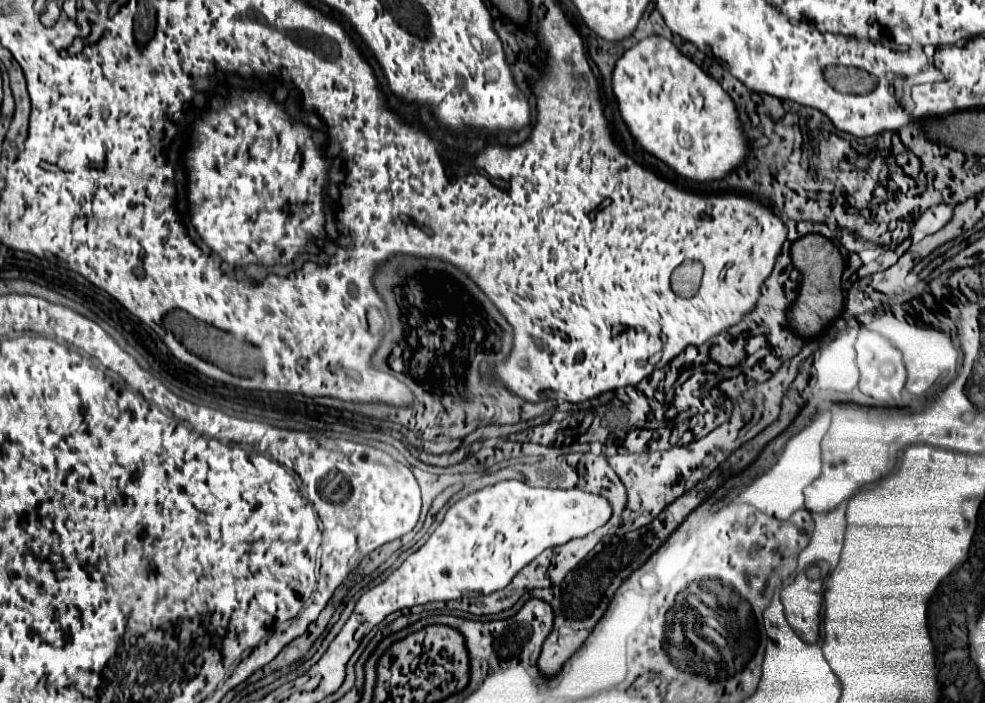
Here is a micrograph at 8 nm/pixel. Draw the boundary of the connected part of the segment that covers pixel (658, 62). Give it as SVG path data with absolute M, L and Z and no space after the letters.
M651 36L631 46L615 66L613 92L619 102L619 112L633 138L643 146L643 150L669 164L677 174L697 182L707 182L723 178L743 162L747 154L747 138L739 128L733 100L717 80L707 76L697 64L685 58L673 42L661 36Z

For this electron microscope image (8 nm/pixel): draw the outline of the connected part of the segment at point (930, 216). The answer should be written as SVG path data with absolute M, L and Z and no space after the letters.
M939 204L939 206L925 210L917 218L917 234L927 236L927 234L937 232L941 226L945 226L945 222L949 222L951 212L953 212L953 206L947 206L947 204Z

